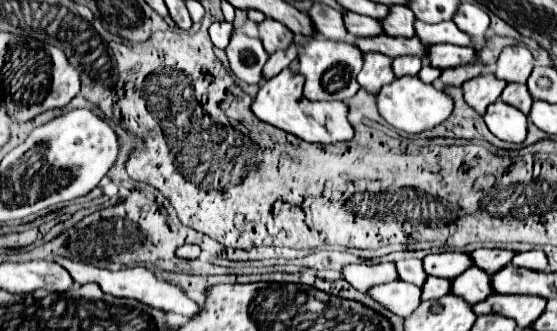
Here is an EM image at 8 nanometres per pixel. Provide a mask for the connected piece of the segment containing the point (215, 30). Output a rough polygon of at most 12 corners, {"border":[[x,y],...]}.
{"border":[[212,23],[210,37],[218,49],[226,49],[232,23]]}

